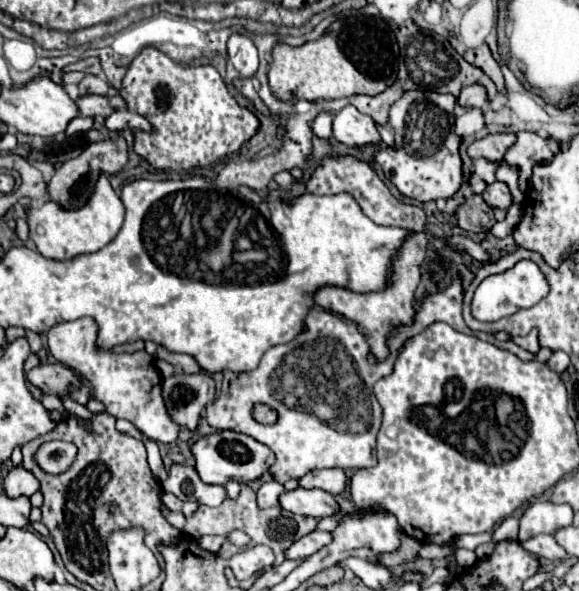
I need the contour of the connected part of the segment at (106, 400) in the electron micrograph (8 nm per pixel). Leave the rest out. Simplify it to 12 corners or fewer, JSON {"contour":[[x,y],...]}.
{"contour":[[92,318],[48,332],[74,370],[70,398],[100,400],[150,440],[178,438],[156,356],[100,350]]}

